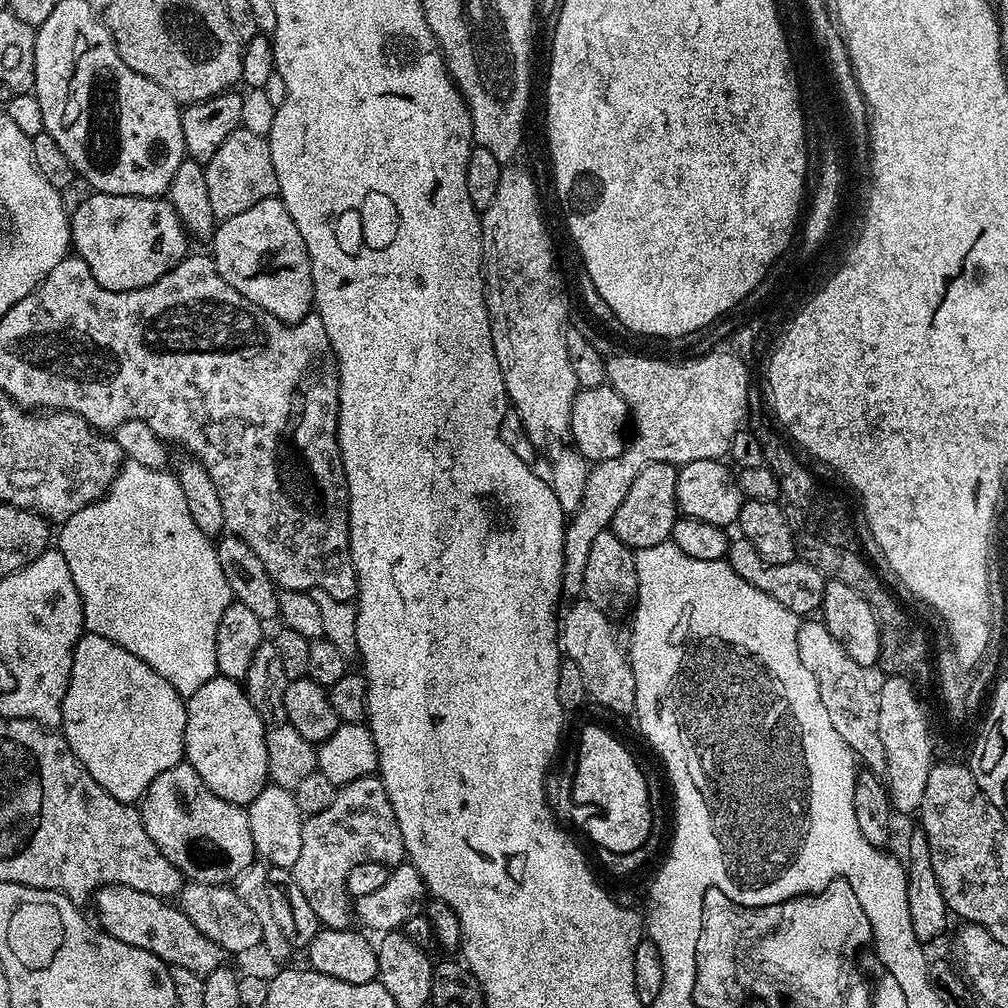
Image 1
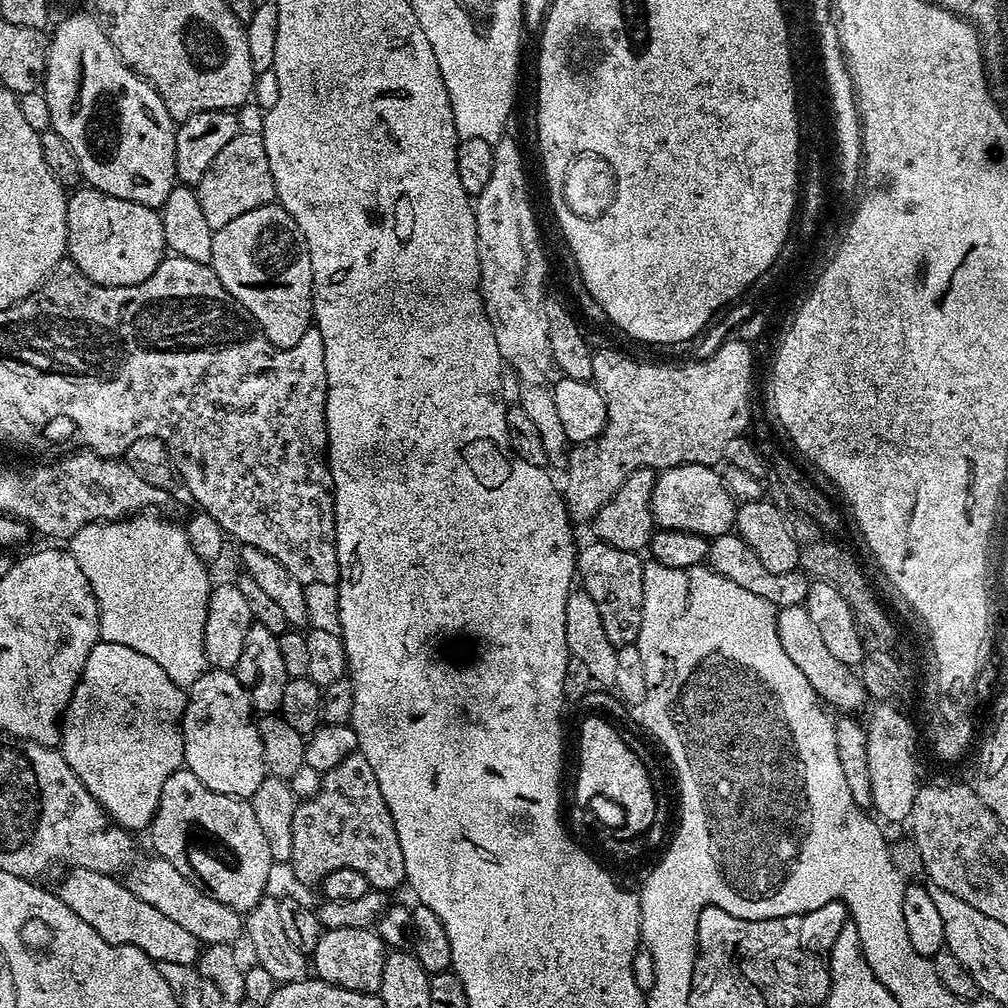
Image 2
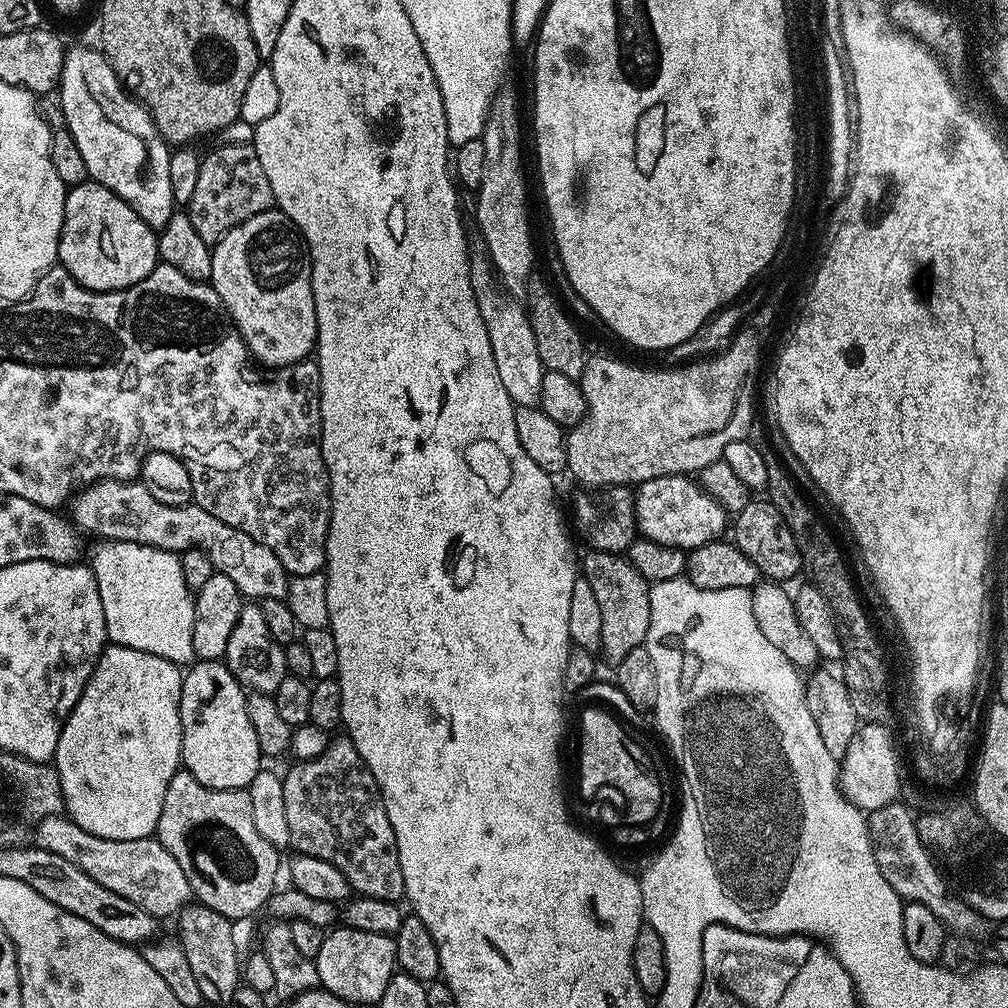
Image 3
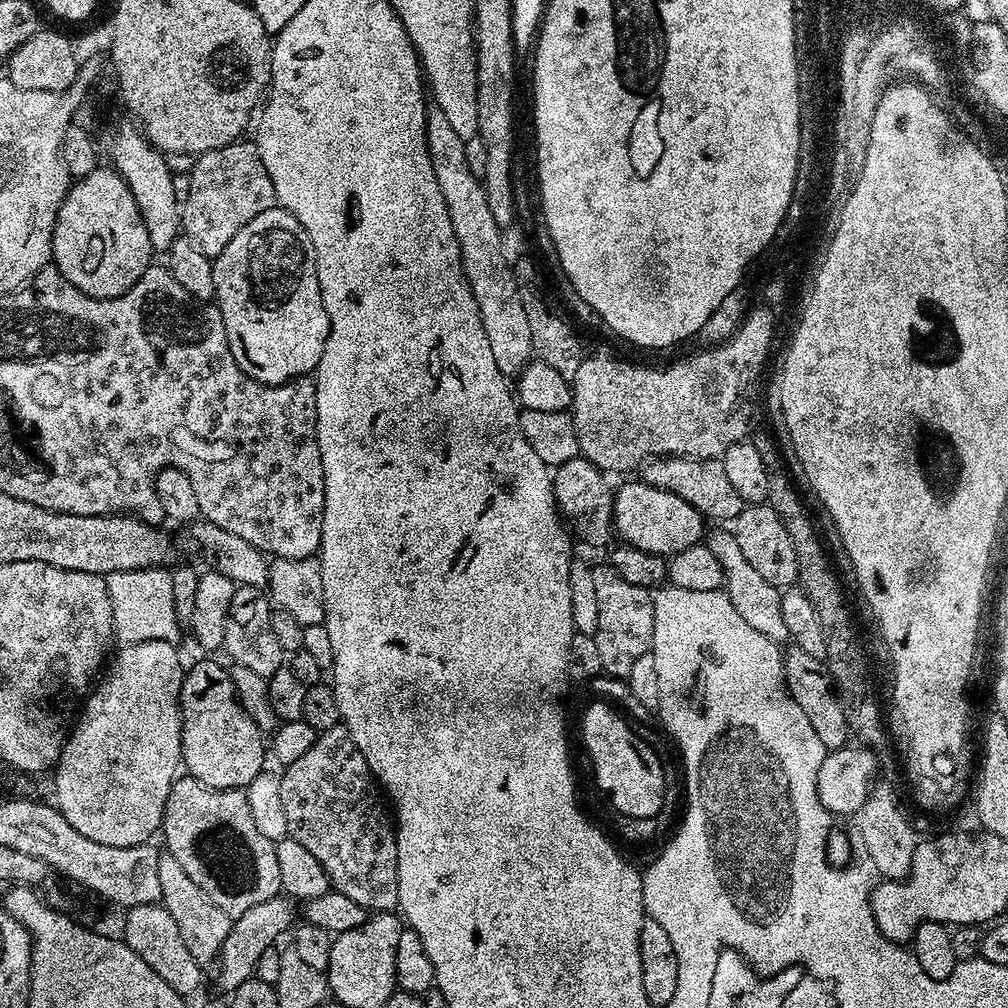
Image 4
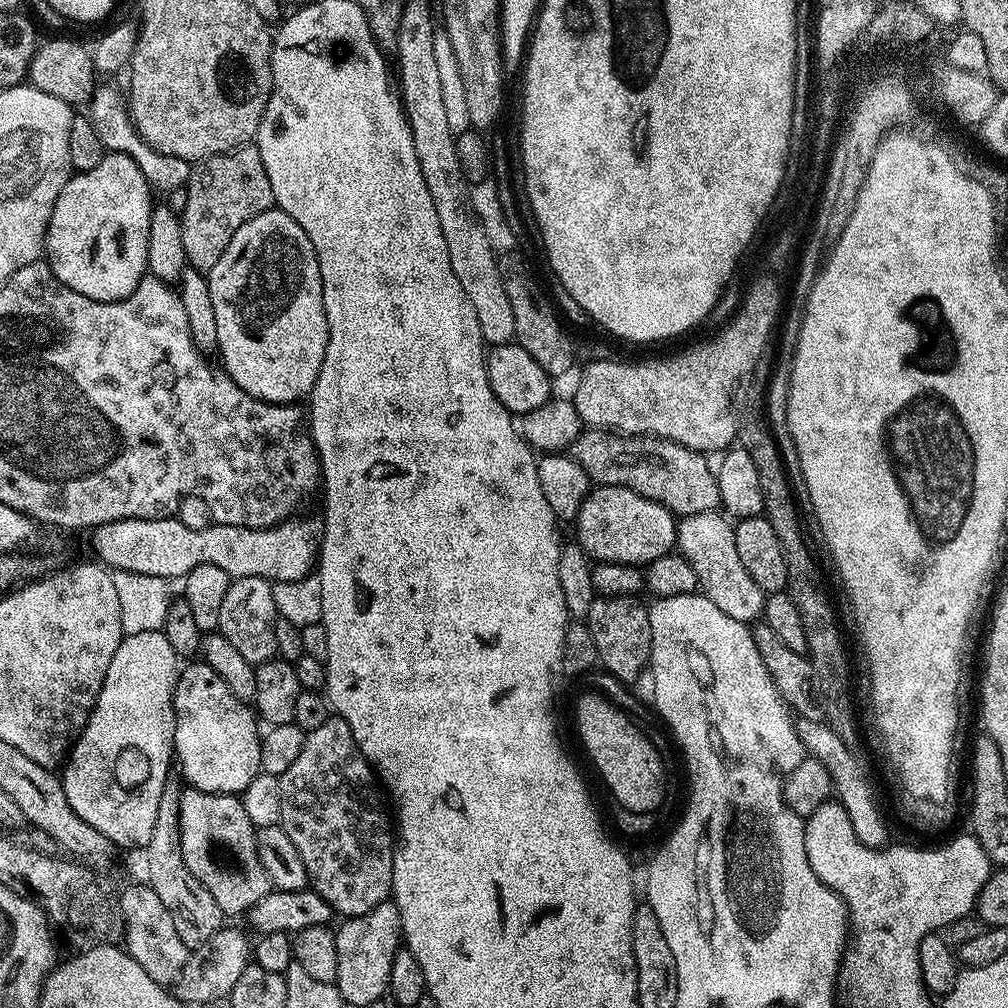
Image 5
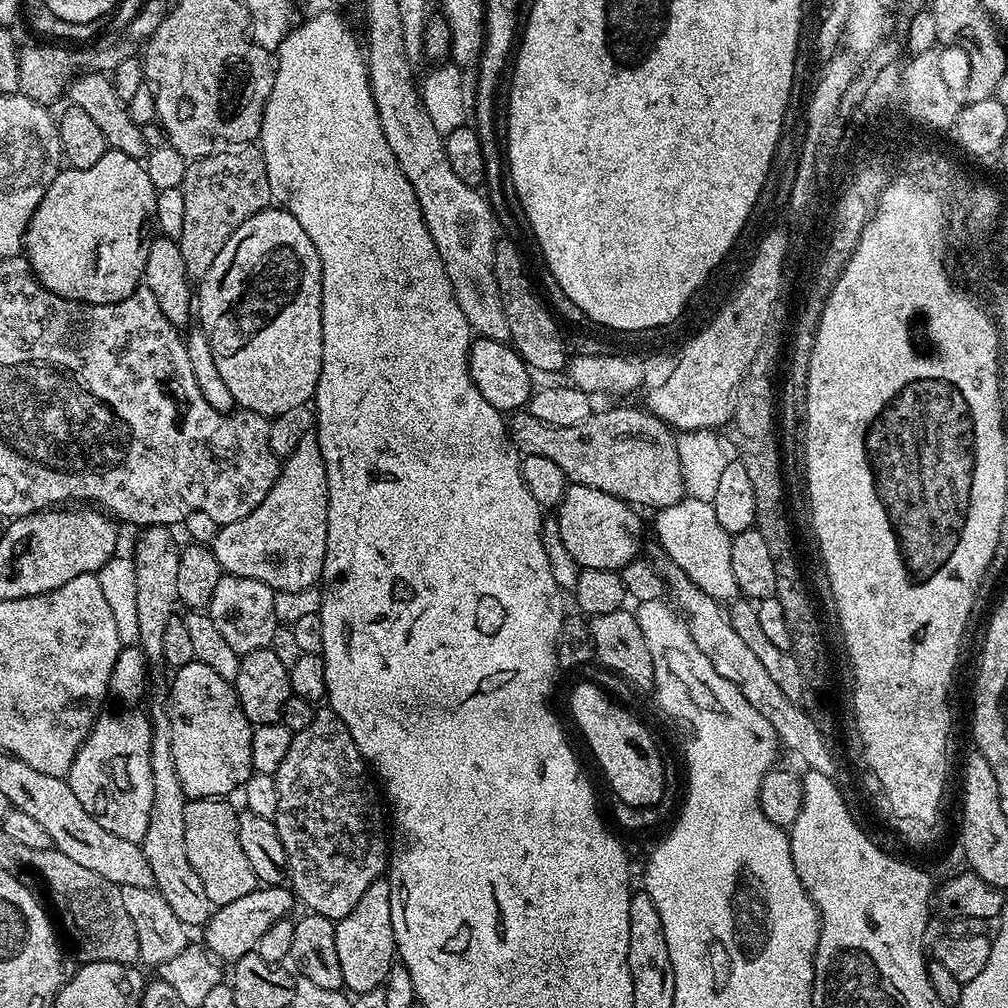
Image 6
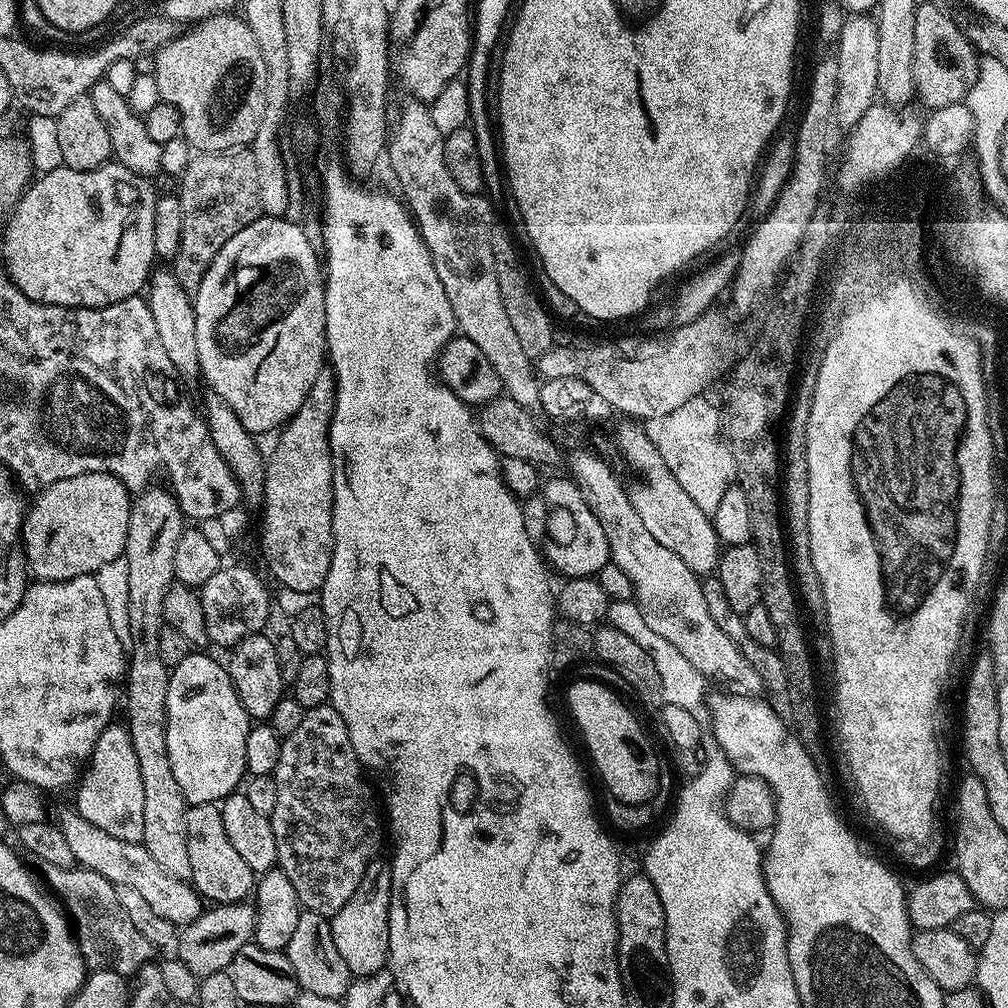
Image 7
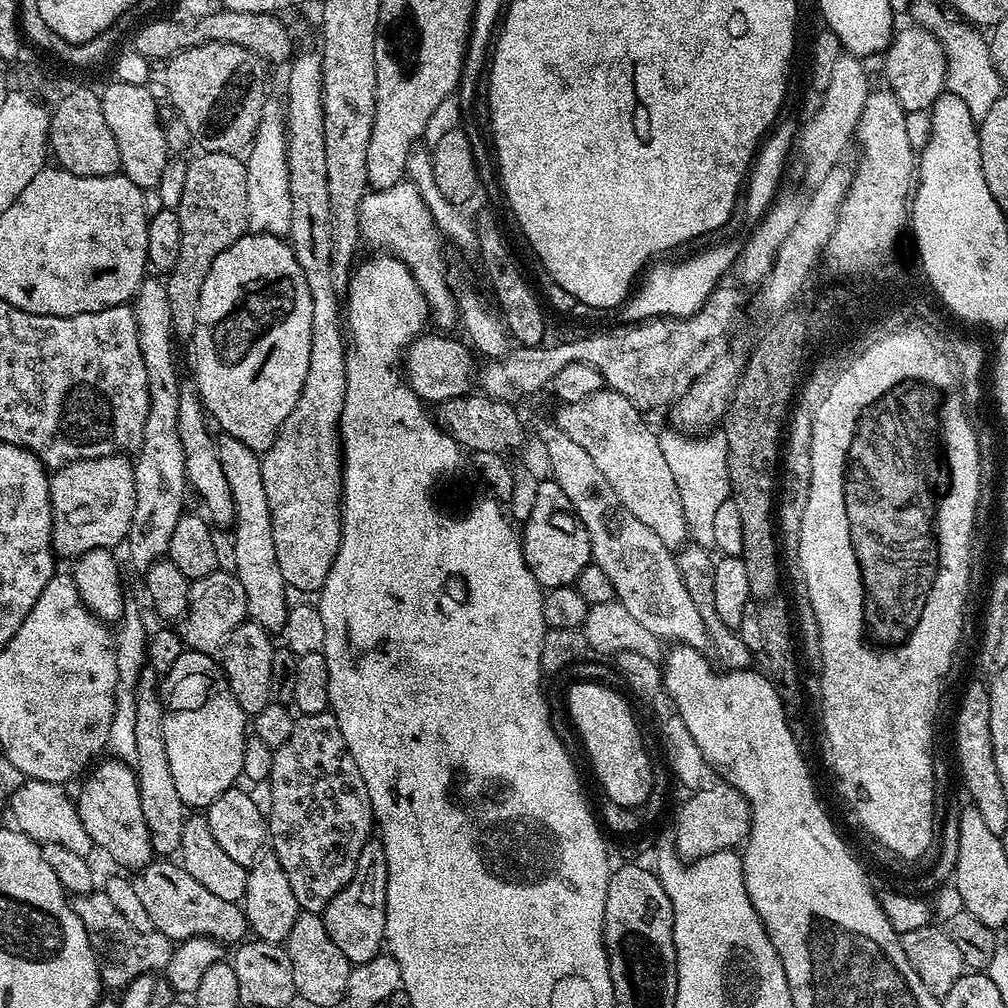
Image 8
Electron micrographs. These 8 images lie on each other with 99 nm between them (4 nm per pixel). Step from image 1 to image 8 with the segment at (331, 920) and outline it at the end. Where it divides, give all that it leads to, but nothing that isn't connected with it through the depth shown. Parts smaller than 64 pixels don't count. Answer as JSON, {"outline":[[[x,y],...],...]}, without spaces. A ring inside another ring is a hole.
{"outline":[[[331,711],[300,716],[294,734],[272,757],[274,806],[266,817],[270,848],[290,878],[300,909],[320,914],[348,885],[366,842],[373,839],[370,794]]]}

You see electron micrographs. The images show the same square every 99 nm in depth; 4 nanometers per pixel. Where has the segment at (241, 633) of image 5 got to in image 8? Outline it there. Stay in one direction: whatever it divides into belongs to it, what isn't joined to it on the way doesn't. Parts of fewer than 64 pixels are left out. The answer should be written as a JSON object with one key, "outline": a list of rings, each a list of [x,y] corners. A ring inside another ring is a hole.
{"outline":[[[219,570],[191,581],[191,585],[188,614],[178,624],[180,637],[191,651],[219,653],[236,627],[249,619],[246,590],[235,574]]]}

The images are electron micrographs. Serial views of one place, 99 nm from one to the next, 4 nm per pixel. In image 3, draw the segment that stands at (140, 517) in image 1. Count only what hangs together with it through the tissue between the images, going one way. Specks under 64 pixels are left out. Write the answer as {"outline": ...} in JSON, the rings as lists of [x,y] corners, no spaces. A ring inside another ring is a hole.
{"outline":[[[104,540],[90,559],[112,644],[158,654],[181,666],[194,660],[194,599],[177,553],[129,540]]]}

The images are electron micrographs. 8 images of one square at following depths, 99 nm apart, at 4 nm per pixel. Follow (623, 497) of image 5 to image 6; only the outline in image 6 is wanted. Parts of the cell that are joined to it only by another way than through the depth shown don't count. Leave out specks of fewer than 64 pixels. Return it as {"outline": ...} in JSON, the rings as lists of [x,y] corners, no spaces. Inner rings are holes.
{"outline":[[[569,483],[568,491],[565,492],[564,499],[560,501],[554,519],[562,534],[562,542],[566,544],[566,550],[570,550],[570,558],[574,558],[576,564],[581,568],[619,572],[631,560],[637,559],[636,535],[640,532],[639,515],[641,516],[641,513],[633,505],[619,500],[617,496],[606,494],[600,488]]]}

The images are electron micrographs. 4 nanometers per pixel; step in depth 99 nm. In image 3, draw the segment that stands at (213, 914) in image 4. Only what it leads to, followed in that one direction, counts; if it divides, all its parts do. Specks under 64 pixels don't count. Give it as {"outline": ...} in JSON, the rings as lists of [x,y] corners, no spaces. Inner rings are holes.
{"outline":[[[189,906],[183,909],[179,913],[179,920],[178,943],[190,962],[190,970],[194,970],[198,990],[202,990],[209,1005],[211,1003],[228,1005],[230,998],[234,998],[237,988],[242,984],[242,960],[241,957],[236,957],[236,936],[232,933],[233,921],[203,906]]]}

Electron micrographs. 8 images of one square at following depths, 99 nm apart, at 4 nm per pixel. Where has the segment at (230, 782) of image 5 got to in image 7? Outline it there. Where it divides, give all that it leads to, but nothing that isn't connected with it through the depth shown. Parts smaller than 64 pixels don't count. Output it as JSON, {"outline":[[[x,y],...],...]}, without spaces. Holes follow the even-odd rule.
{"outline":[[[200,650],[189,651],[178,666],[168,673],[168,689],[166,690],[166,710],[168,725],[166,726],[166,754],[170,754],[170,766],[174,770],[174,778],[182,789],[187,804],[214,804],[222,802],[241,787],[248,767],[246,766],[246,734],[250,727],[250,718],[242,706],[236,693],[236,687],[227,667],[219,664],[212,656],[203,656]]]}

